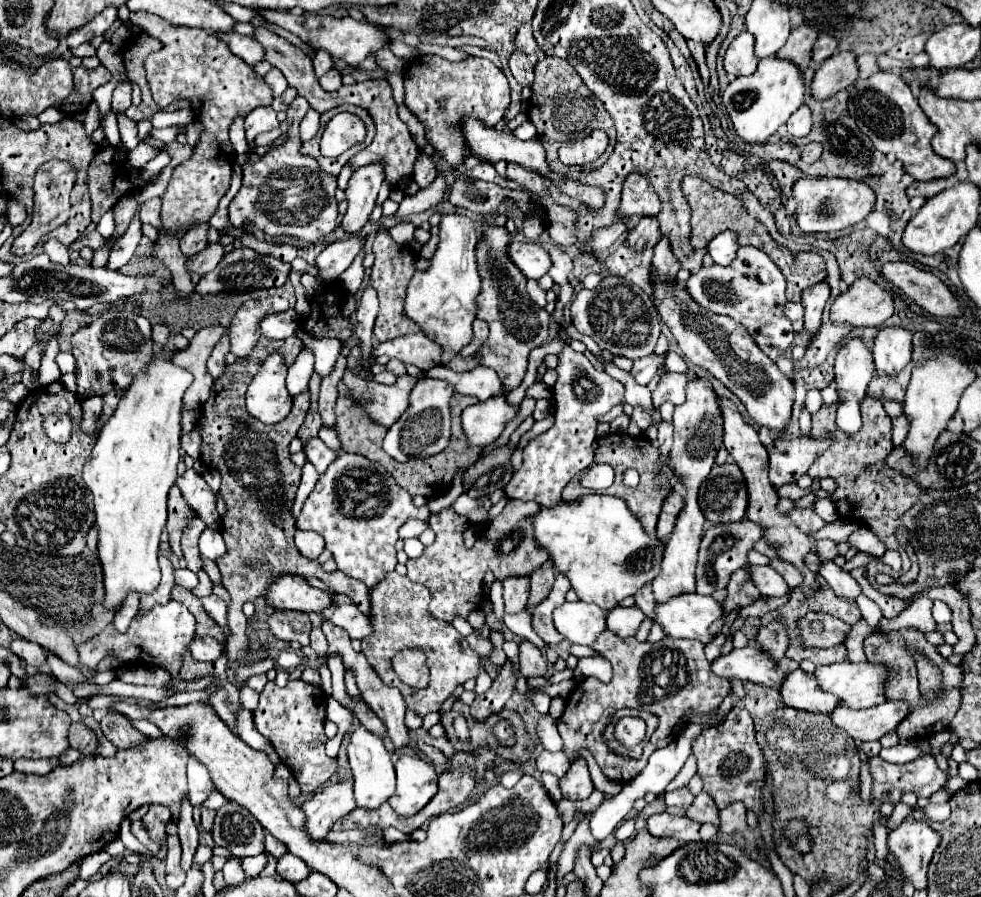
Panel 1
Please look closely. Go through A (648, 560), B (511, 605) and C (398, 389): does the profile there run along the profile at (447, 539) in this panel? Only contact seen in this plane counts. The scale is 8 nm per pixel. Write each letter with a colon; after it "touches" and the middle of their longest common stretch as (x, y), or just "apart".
A: touches (534, 534)
B: touches (515, 576)
C: apart

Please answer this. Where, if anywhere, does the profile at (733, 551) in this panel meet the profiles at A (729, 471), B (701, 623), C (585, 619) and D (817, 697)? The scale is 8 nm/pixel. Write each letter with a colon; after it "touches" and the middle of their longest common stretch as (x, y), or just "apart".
A: touches (726, 523)
B: touches (703, 594)
C: apart
D: apart

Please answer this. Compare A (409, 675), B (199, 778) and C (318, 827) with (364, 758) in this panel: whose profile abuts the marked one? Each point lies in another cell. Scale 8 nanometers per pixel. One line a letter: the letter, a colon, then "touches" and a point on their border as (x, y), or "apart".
A: apart
B: apart
C: touches (353, 790)

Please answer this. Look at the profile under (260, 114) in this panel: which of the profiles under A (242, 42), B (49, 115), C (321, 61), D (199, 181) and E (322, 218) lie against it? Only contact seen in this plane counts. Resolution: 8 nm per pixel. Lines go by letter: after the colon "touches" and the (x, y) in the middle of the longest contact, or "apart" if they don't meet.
A: apart
B: apart
C: apart
D: touches (257, 107)
E: touches (245, 134)

